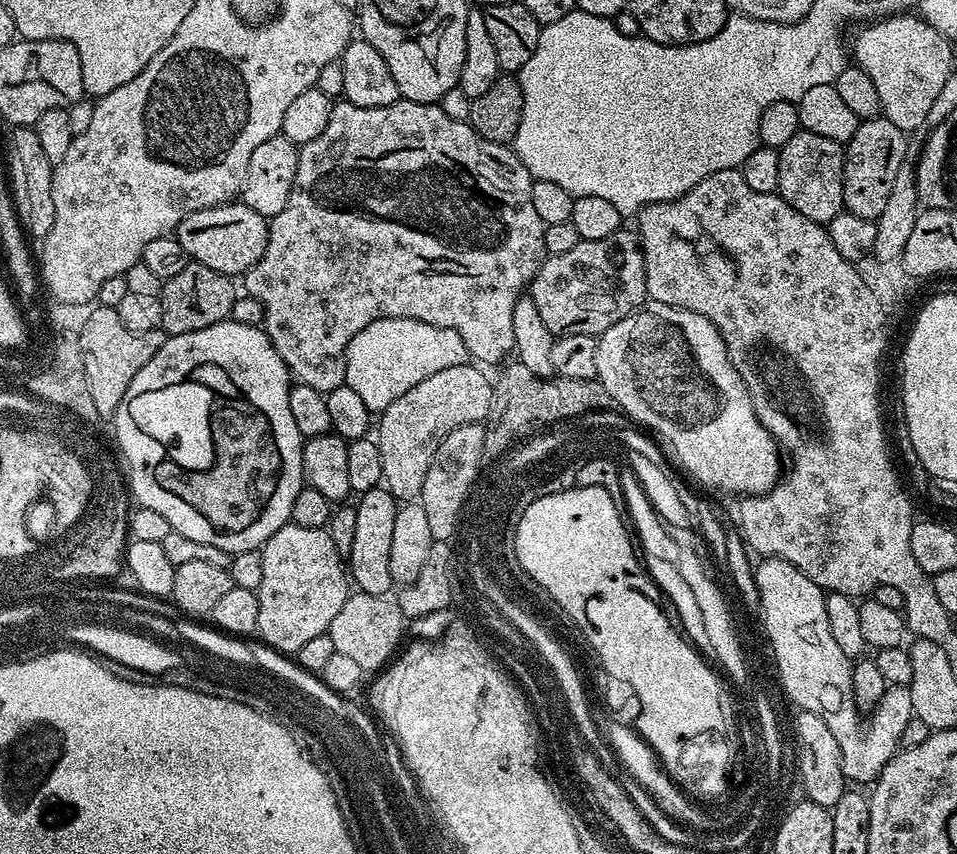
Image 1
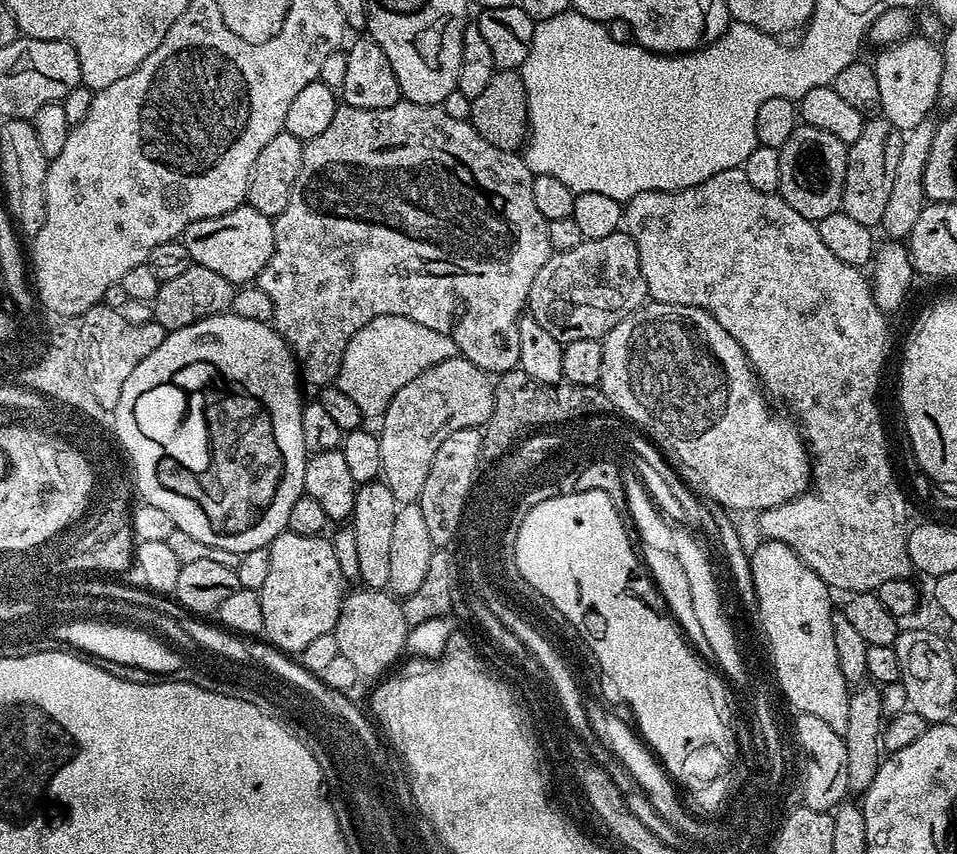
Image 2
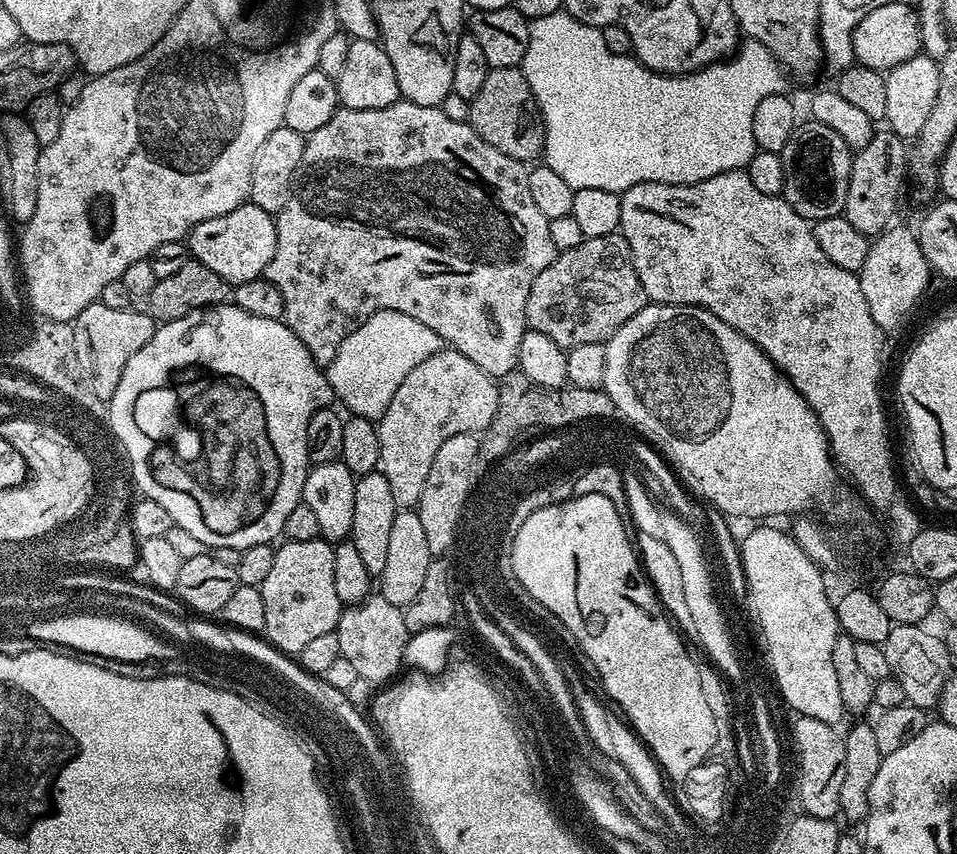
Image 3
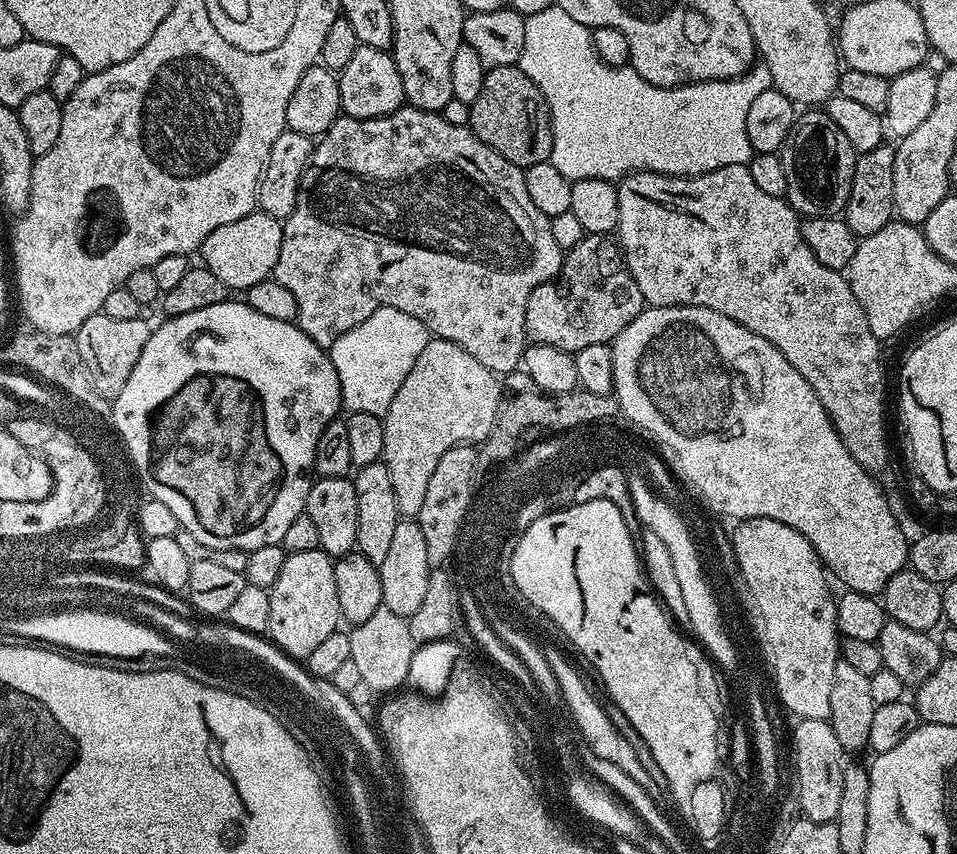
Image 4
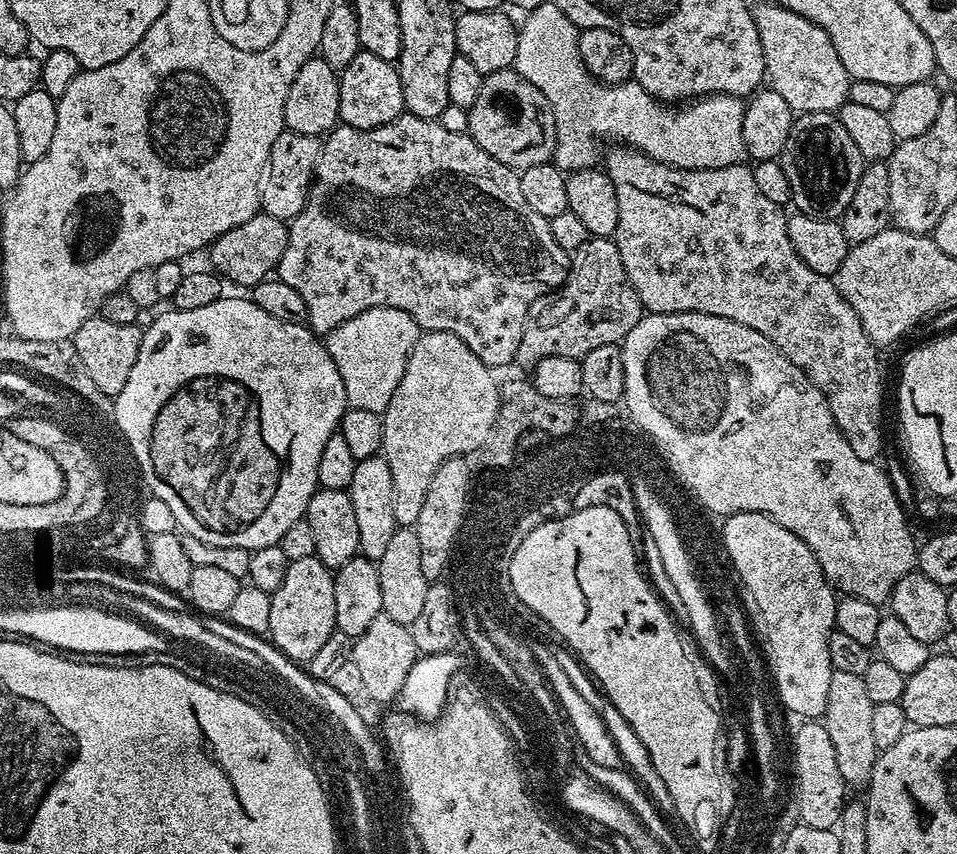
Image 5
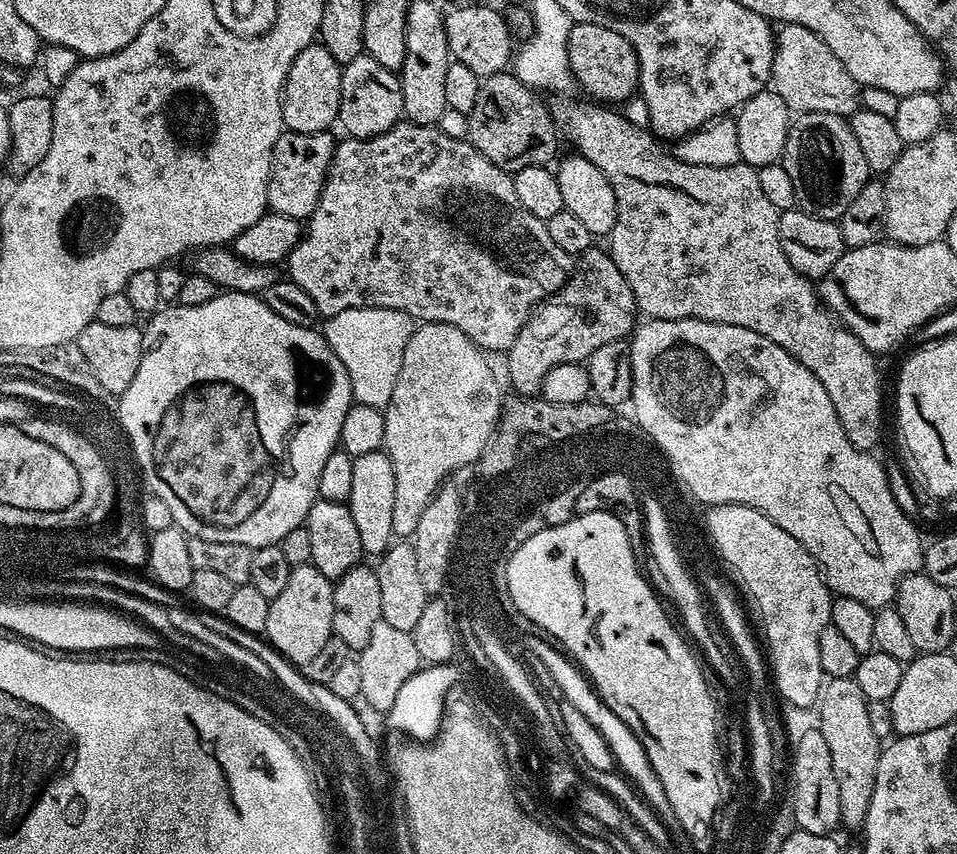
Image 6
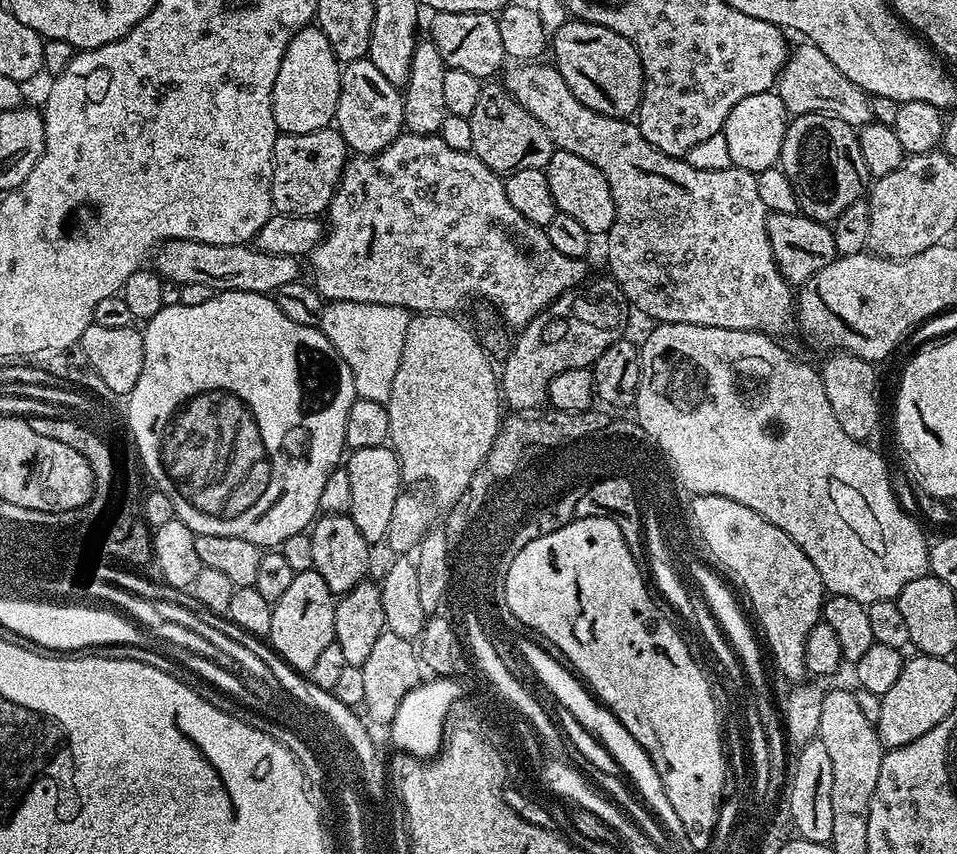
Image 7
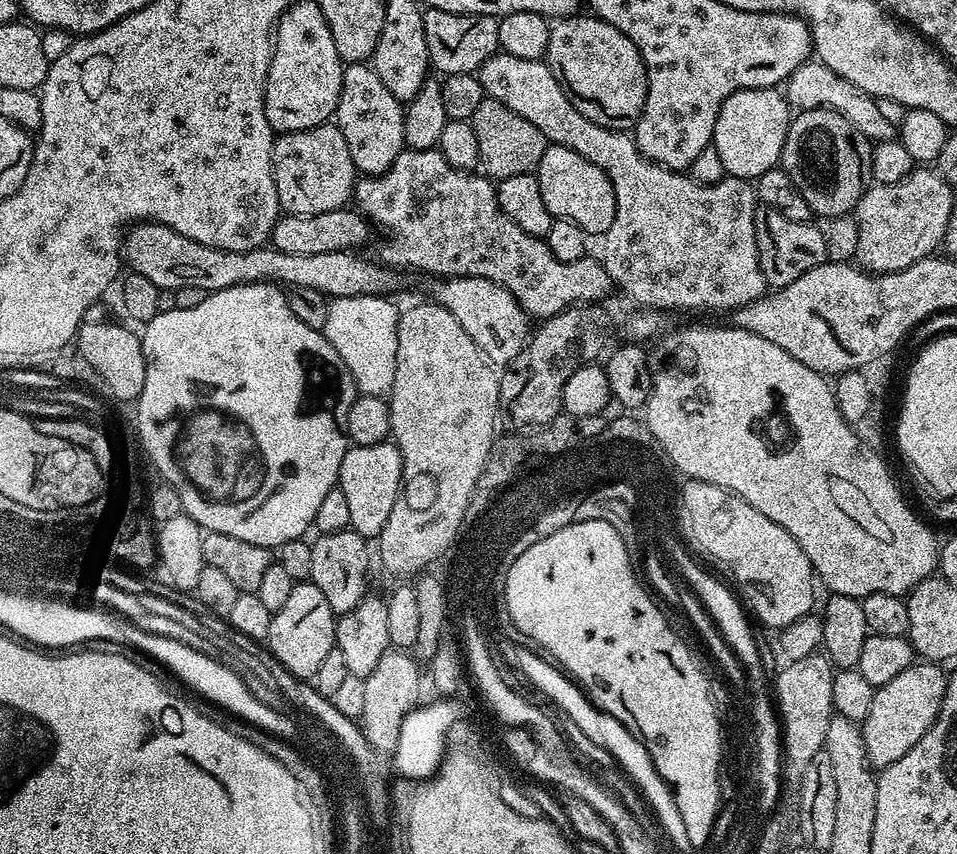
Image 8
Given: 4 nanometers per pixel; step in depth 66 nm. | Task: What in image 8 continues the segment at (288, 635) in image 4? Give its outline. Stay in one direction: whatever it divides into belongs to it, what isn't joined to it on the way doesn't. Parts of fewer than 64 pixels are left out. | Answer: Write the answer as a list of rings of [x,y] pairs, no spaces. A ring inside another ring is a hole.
[[[298,582],[290,590],[290,598],[286,598],[286,606],[272,613],[267,651],[297,680],[311,681],[312,676],[318,674],[318,666],[322,666],[326,654],[336,647],[337,619],[337,613],[333,612],[318,586],[311,582]]]

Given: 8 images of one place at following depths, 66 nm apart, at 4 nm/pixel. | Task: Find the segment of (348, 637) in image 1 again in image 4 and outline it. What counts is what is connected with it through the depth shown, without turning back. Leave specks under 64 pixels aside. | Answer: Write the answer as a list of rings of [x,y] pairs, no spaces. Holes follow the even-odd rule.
[[[384,607],[374,610],[366,622],[355,625],[348,632],[350,638],[350,654],[354,666],[358,666],[358,671],[362,673],[364,679],[363,687],[373,688],[376,692],[392,694],[401,683],[407,681],[410,670],[411,656],[414,654],[417,643],[410,634],[410,626],[407,619],[394,610],[386,610]]]

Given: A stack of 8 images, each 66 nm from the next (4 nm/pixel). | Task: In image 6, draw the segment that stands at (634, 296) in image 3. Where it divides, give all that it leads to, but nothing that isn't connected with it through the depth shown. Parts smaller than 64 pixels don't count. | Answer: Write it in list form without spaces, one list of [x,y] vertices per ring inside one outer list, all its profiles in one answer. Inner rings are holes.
[[[599,246],[589,248],[579,257],[567,284],[533,311],[518,338],[514,338],[514,346],[508,348],[506,359],[511,391],[535,397],[546,374],[550,374],[554,366],[584,364],[598,346],[625,339],[637,327],[636,316],[638,309],[634,294],[626,278],[622,278],[622,270],[614,266],[611,255],[605,249],[603,252]]]

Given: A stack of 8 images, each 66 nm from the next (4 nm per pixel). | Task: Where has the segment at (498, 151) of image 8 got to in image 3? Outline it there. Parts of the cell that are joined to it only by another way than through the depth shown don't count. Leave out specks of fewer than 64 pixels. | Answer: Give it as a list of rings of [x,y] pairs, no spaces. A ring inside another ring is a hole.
[[[519,67],[494,68],[486,74],[486,82],[478,98],[468,105],[467,123],[494,150],[510,154],[510,158],[531,162],[539,161],[544,155],[544,121],[540,118],[540,107],[536,105],[530,82],[526,82]]]

